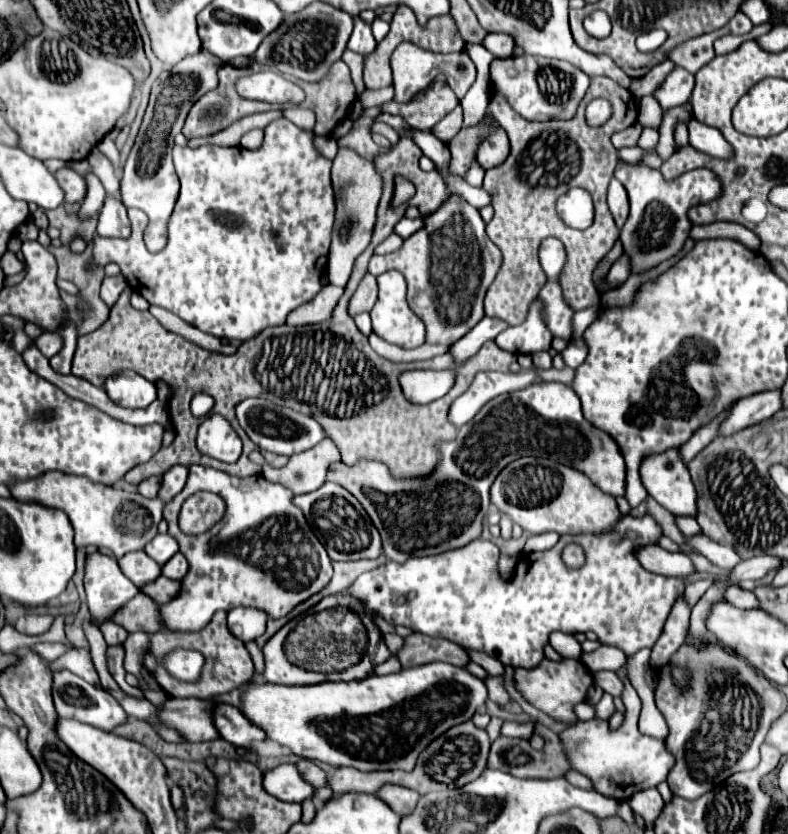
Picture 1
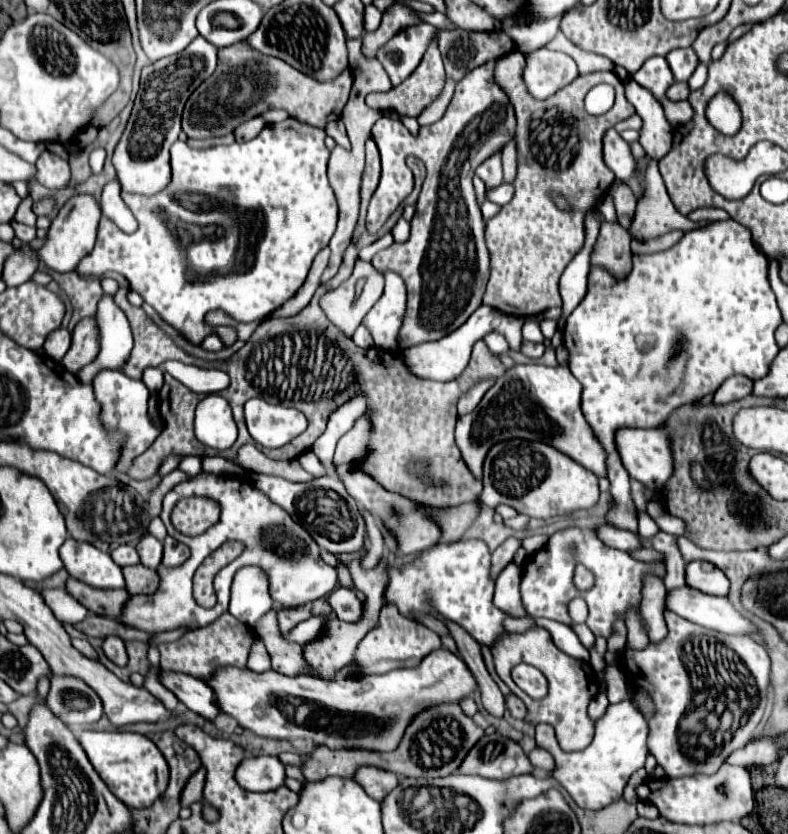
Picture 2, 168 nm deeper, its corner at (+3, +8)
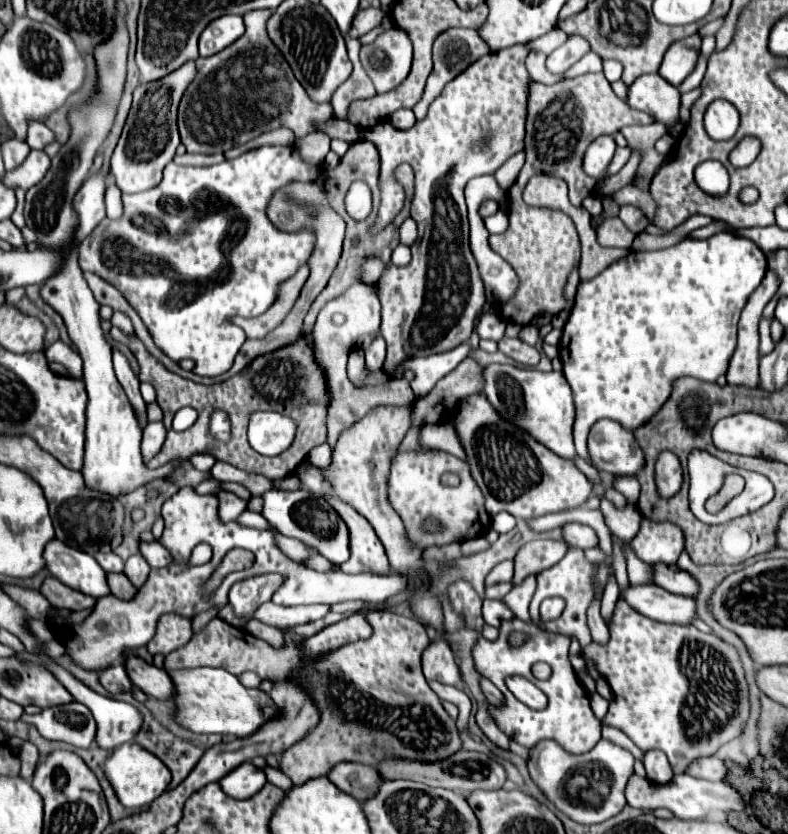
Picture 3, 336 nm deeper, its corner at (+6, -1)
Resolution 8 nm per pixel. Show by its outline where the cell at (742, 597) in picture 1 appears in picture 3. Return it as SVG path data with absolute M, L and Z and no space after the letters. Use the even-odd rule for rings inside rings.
M653 564L653 584L665 588L667 592L683 596L695 596L697 590L695 578L679 570L675 564Z

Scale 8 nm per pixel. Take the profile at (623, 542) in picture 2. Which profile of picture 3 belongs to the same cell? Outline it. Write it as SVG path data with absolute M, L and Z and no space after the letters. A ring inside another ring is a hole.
M563 524L563 540L573 548L595 548L597 546L597 534L593 528L583 524Z

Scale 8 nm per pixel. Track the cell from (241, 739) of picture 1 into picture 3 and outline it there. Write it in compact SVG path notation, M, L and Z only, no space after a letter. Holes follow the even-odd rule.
M129 654L125 660L125 670L127 670L129 680L137 688L141 688L145 694L155 696L159 700L171 700L173 698L173 682L163 668L147 664L143 658Z

